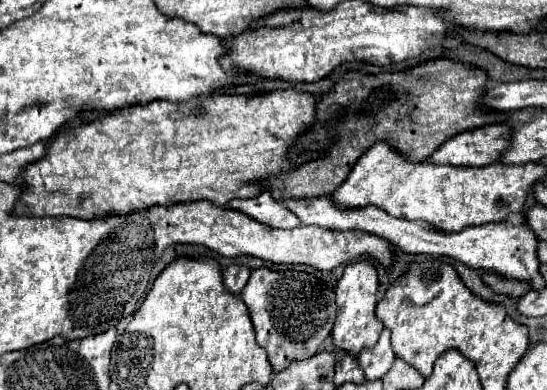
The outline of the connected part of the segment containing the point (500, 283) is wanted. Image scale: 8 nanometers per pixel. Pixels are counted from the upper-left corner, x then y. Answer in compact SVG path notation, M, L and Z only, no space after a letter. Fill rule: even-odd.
M484 273L482 275L484 283L490 285L496 293L504 293L510 297L522 297L530 291L530 285L526 285L526 281L514 281L514 279L506 279L502 275L496 273Z

